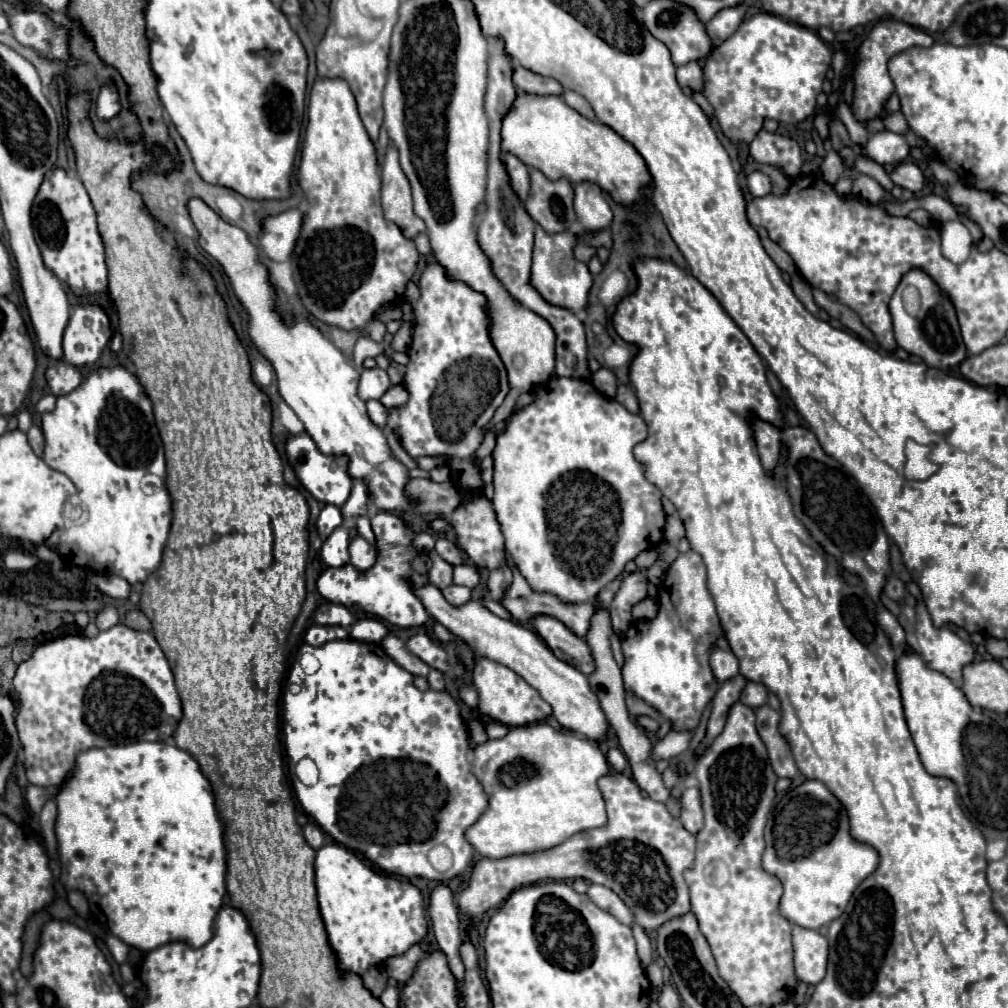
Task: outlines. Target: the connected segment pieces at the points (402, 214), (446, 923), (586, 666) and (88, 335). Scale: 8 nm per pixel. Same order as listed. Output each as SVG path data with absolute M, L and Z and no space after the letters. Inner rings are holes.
M388 145L382 163L382 209L384 217L396 223L408 239L414 239L426 229L424 221L412 211L412 189L408 177L400 169L394 145Z
M438 883L430 891L430 903L428 903L428 913L432 919L432 933L438 943L438 947L446 953L448 963L456 979L462 983L464 979L464 965L458 955L458 947L464 941L464 935L460 933L460 923L458 923L458 911L452 899L452 891L446 883Z
M538 615L532 619L532 625L536 633L542 637L542 641L550 647L550 651L582 671L584 675L590 675L594 671L594 661L590 655L590 649L584 639L576 637L564 623L560 623L556 617L550 615Z
M78 305L64 331L64 361L82 367L98 361L112 337L108 315L94 305Z

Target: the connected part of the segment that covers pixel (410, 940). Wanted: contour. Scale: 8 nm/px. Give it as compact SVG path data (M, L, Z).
M338 843L316 851L314 869L320 913L342 971L362 975L368 967L382 965L388 957L402 955L410 945L424 941L428 927L422 893L412 883L374 871Z

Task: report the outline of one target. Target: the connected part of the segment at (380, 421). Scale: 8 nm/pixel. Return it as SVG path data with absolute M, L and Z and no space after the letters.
M368 401L368 415L370 415L370 419L374 421L376 427L380 427L380 429L386 427L388 409L380 401Z

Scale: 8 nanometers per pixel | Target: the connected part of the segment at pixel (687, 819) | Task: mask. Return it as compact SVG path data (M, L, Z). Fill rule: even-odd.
M688 787L682 793L682 811L680 811L680 821L686 831L698 833L704 827L704 813L702 813L702 803L700 803L700 791L698 787Z

